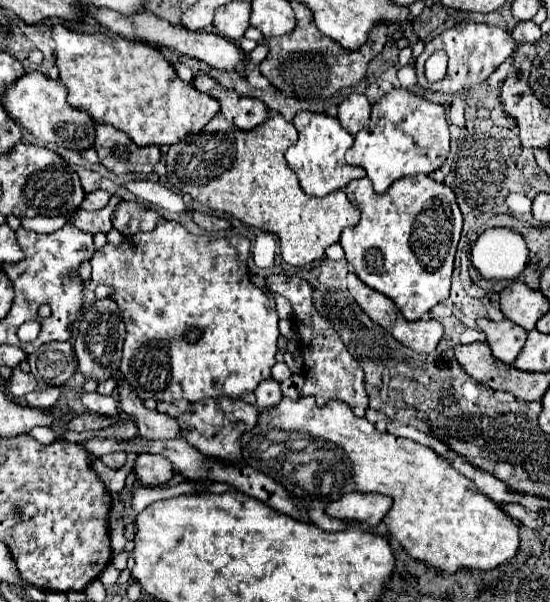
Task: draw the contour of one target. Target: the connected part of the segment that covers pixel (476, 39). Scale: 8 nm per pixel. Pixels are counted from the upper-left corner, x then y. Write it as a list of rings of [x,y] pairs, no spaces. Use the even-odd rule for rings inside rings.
[[[461,21],[457,25],[453,25],[451,29],[439,33],[437,37],[433,37],[427,45],[425,51],[417,57],[417,81],[423,89],[431,89],[431,91],[441,91],[441,93],[459,93],[465,87],[483,83],[517,47],[517,41],[501,27],[493,27],[487,23],[475,23],[475,21]],[[437,49],[443,49],[449,55],[449,67],[447,67],[447,75],[437,81],[437,83],[429,83],[425,77],[425,61],[429,59],[429,55]]]

